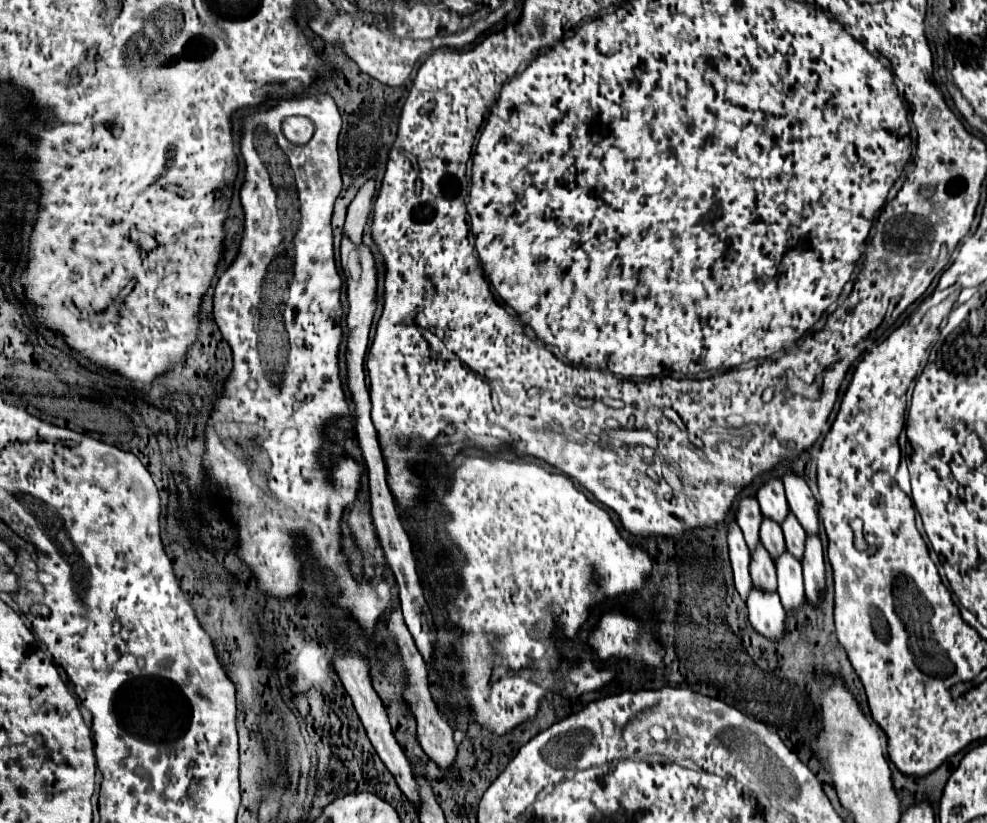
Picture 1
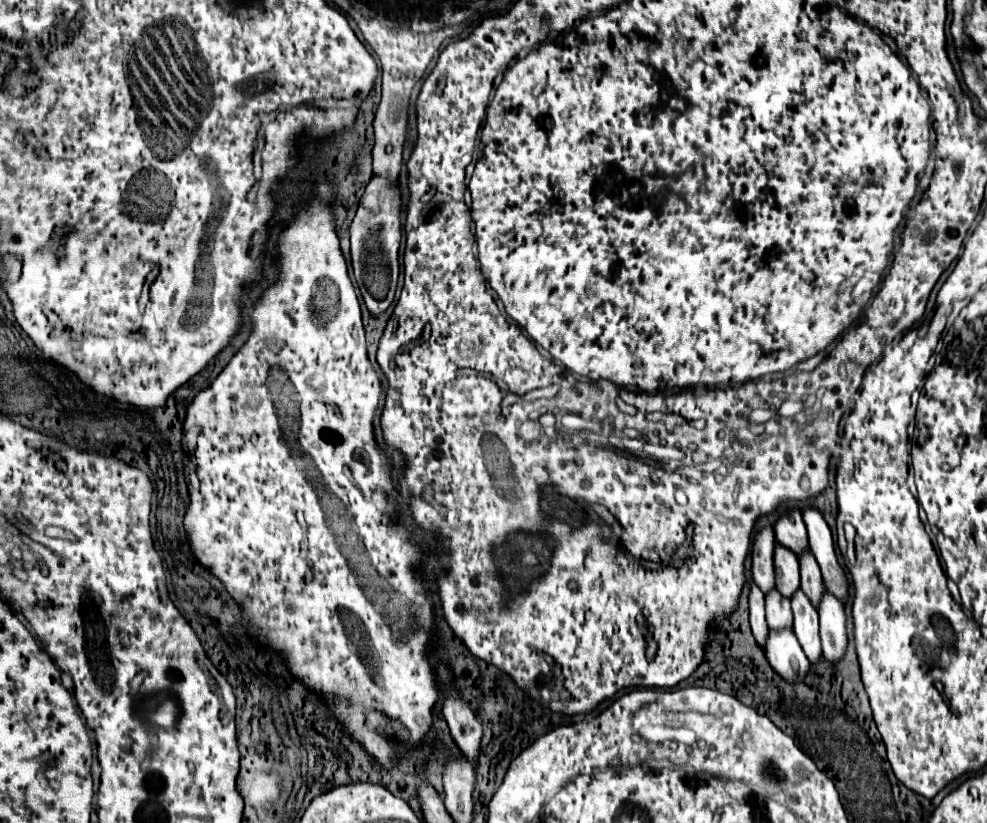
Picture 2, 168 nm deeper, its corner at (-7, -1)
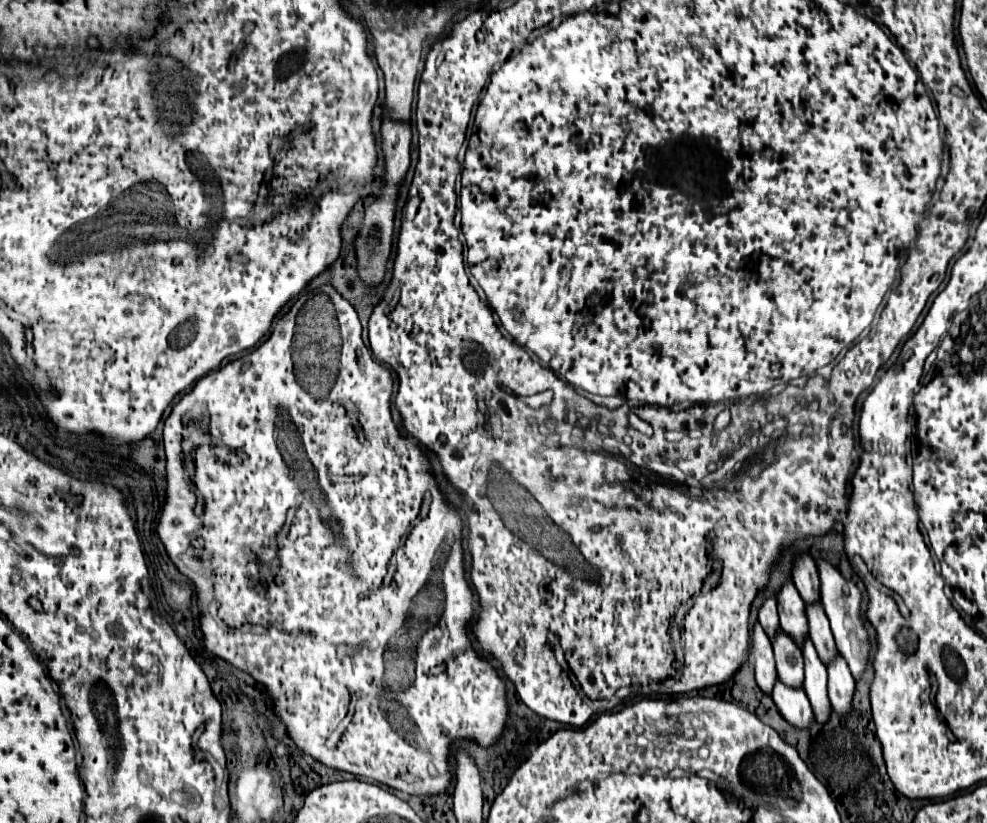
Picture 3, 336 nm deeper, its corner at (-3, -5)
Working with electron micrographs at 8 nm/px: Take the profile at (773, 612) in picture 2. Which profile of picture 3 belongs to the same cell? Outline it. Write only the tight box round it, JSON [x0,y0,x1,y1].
[772,628,804,686]

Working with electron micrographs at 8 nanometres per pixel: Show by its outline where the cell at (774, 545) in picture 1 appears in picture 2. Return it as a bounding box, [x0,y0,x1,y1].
[774,546,800,598]

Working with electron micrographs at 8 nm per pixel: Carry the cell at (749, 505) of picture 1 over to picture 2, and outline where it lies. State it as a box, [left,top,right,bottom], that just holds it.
[752,528,774,594]

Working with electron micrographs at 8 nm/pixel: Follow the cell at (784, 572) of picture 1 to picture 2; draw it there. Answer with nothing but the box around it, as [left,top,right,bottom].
[792,590,822,664]

